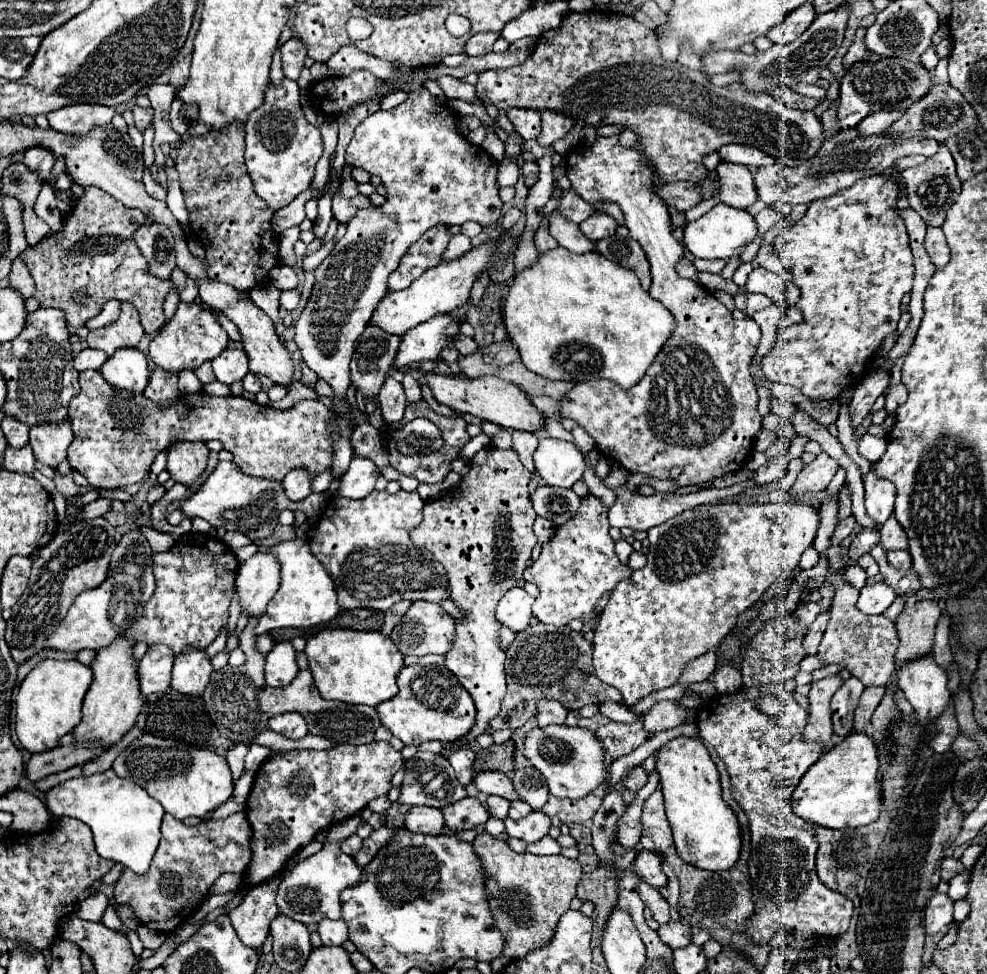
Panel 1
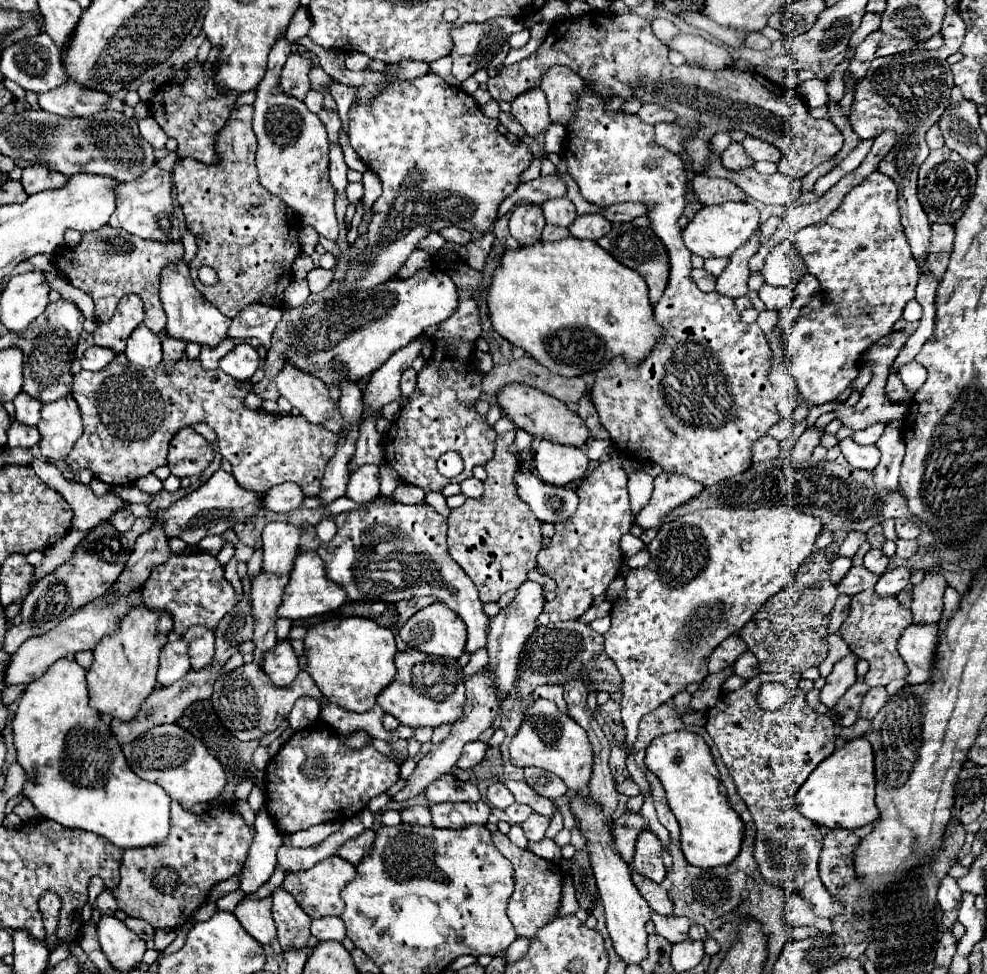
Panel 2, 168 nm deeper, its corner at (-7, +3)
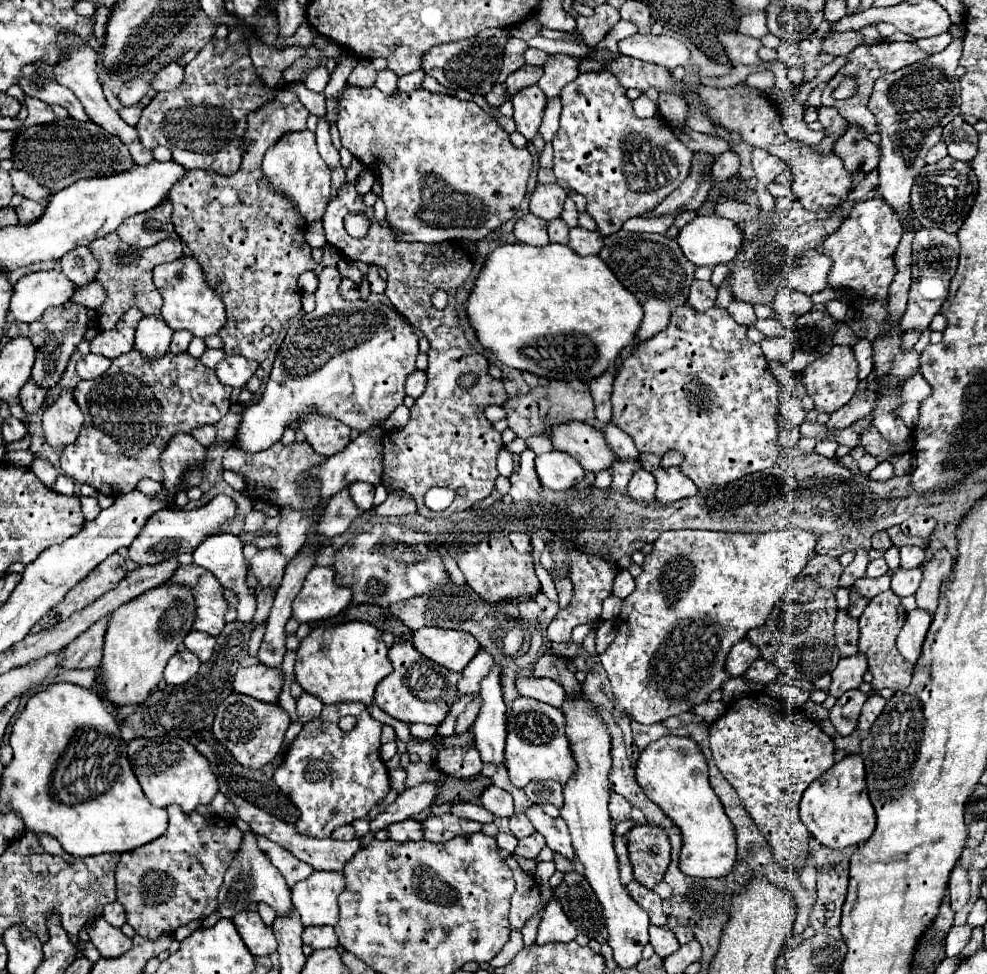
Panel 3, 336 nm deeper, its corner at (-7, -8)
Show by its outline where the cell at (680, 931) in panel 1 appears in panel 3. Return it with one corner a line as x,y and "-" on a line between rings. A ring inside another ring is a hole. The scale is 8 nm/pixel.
650,926
650,944
654,946
660,958
666,958
680,948
676,936
668,928
658,928
658,926

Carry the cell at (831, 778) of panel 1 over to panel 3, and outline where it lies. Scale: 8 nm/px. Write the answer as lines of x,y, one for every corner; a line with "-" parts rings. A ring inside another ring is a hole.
850,754
834,764
812,788
808,788
800,802
800,818
810,834
826,848
846,848
866,842
876,828
874,806
866,792
866,772
860,754

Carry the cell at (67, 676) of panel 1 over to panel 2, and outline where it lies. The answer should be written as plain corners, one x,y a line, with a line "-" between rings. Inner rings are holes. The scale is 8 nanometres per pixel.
60,659
56,661
40,679
32,681
32,685
26,687
20,703
18,703
18,711
14,715
12,721
12,731
14,731
14,745
18,751
18,763
24,767
24,771
34,779
28,781
24,787
24,795
34,803
34,807
38,809
38,813
46,819
52,819
64,827
70,829
84,829
84,831
92,831
104,839
108,839
112,845
120,847
120,849
142,849
142,847
154,847
154,845
162,845
168,837
168,817
170,817
170,797
168,793
164,793
164,789
156,783
148,783
144,779
140,779
126,763
120,745
110,737
110,733
106,731
104,725
100,725
100,715
88,707
88,687
86,687
86,669
80,667
74,659

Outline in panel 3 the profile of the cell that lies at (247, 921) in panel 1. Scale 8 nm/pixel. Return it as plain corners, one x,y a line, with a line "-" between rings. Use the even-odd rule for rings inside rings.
252,910
238,912
232,918
232,922
252,956
270,956
276,950
274,932
262,922
258,912

